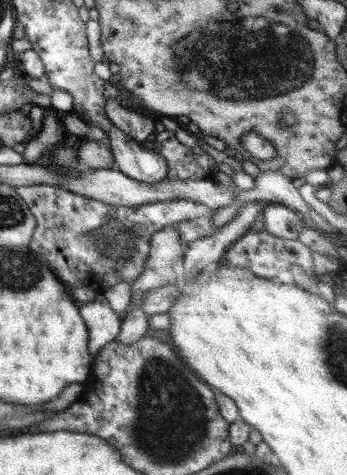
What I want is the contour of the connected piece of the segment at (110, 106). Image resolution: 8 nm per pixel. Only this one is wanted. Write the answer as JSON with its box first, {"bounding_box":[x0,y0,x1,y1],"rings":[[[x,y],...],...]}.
{"bounding_box":[104,96,152,143],"rings":[[[106,96],[105,98],[104,110],[107,119],[128,138],[140,143],[147,139],[147,135],[151,135],[152,127],[149,119],[145,123],[145,116],[123,108],[119,104],[119,99],[114,100]]]}

